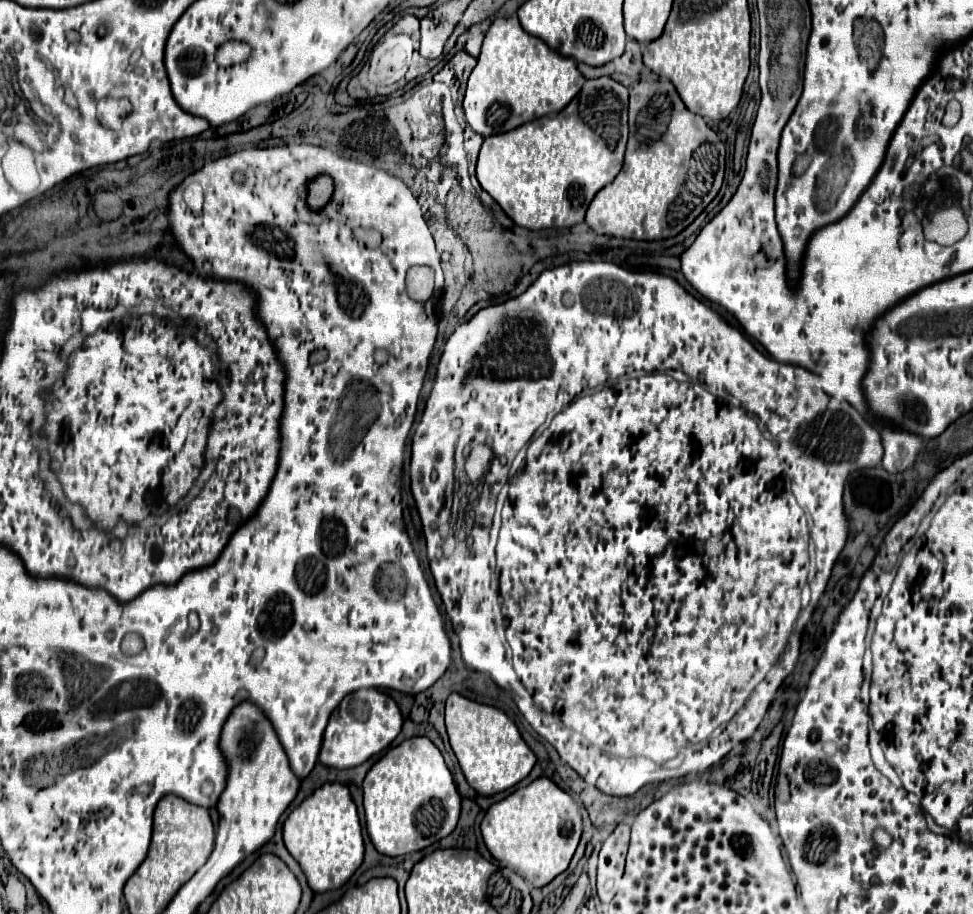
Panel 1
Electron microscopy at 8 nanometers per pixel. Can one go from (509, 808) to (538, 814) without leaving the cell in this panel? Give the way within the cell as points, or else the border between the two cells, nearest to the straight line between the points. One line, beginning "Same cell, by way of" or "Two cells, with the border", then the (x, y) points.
Same cell, by way of (523, 814)

